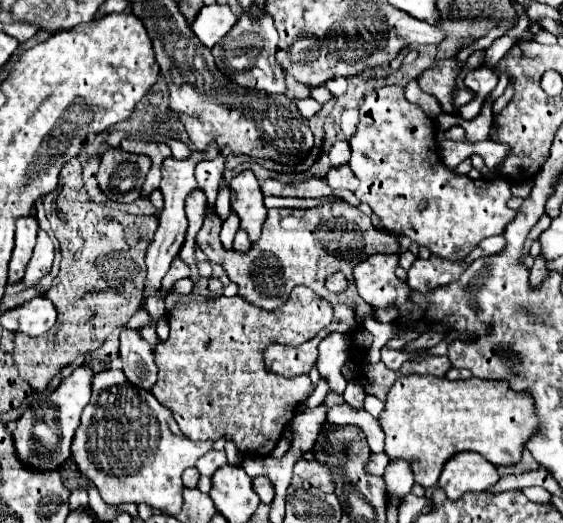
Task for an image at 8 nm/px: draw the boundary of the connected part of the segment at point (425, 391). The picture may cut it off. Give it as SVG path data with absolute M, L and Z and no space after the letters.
M417 374L401 376L393 384L379 424L385 432L385 454L389 460L407 460L415 482L425 488L435 486L443 464L463 450L479 452L495 466L519 462L527 438L539 426L531 396L513 392L507 388L507 382L479 378L451 382Z

